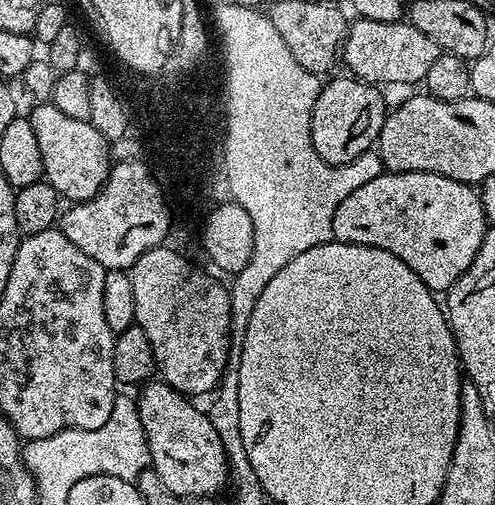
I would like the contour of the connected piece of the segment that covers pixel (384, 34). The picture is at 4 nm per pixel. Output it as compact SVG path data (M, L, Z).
M358 18L349 23L346 37L342 39L340 47L341 61L346 61L346 66L351 75L361 78L363 82L383 84L388 81L398 81L401 84L407 82L418 83L425 79L428 68L432 68L432 60L436 60L440 53L440 47L424 32L420 32L406 20L396 22L377 22L367 18Z

